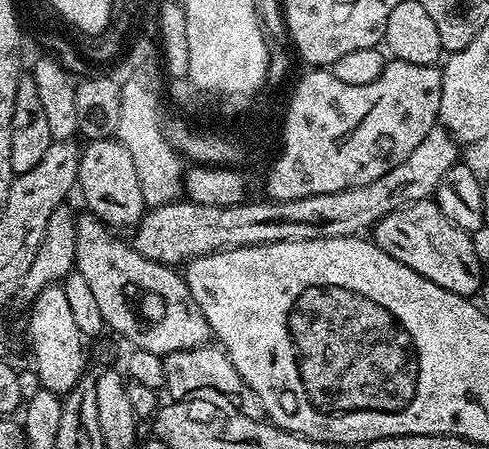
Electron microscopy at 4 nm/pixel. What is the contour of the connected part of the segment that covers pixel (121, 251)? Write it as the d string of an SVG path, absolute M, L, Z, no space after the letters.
M85 213L81 217L79 215L75 222L77 243L74 247L74 268L92 288L103 321L108 326L113 323L127 323L127 327L131 327L130 312L123 311L123 307L115 303L115 287L125 290L129 284L135 282L135 271L139 271L139 267L143 267L143 271L151 271L151 267L157 266L158 263L145 258L134 246L122 247L117 240L113 239L110 228L92 214Z

